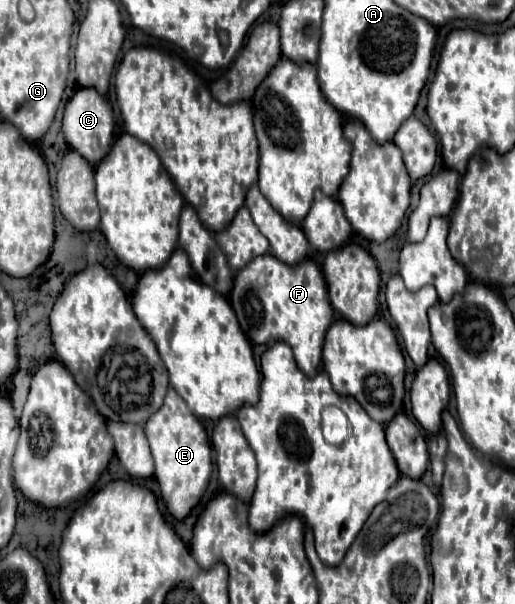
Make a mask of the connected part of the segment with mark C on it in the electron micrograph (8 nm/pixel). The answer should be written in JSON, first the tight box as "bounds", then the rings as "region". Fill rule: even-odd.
{"bounds":[62,89,114,167],"region":[[[78,89],[64,109],[62,131],[68,147],[78,151],[92,167],[98,165],[108,155],[114,141],[114,115],[106,97],[98,95],[94,89]]]}

